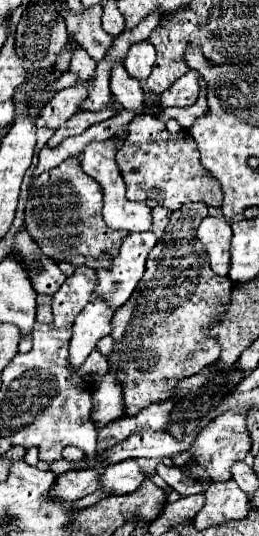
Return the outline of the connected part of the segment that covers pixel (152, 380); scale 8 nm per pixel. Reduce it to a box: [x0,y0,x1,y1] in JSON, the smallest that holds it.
[107,202,233,416]

